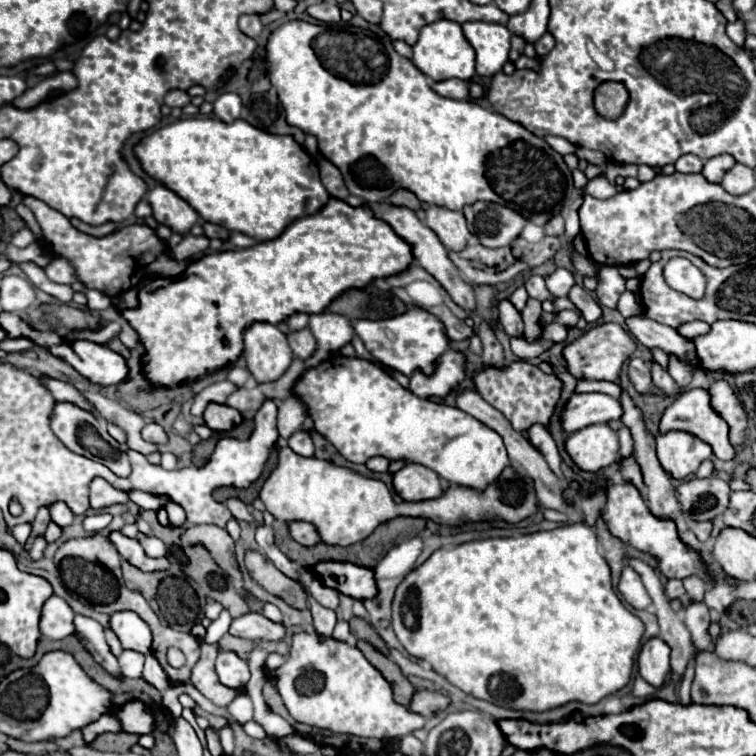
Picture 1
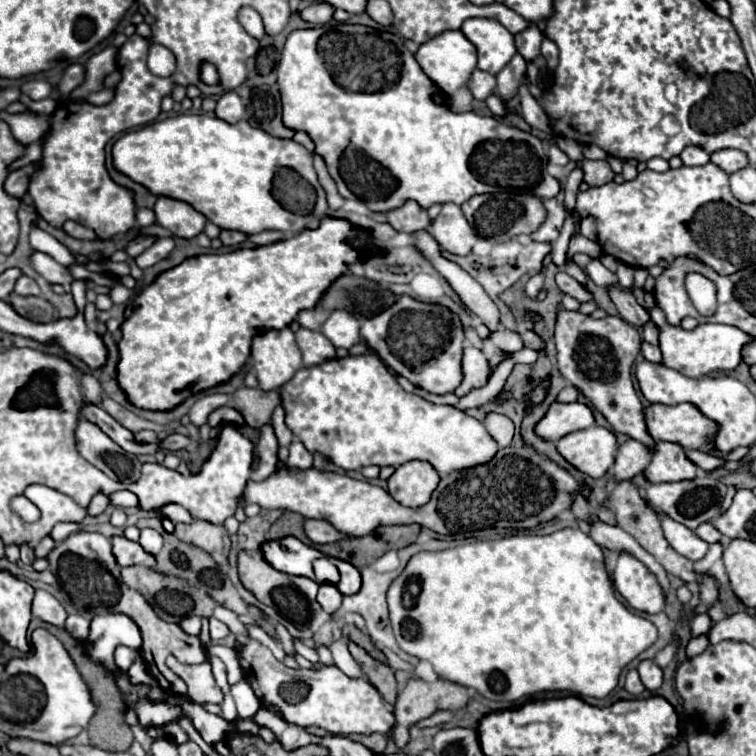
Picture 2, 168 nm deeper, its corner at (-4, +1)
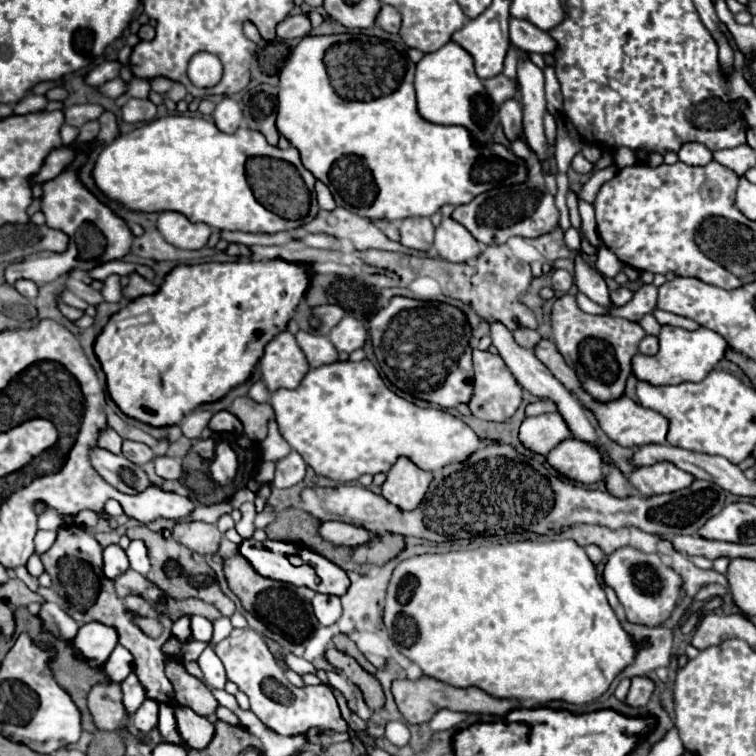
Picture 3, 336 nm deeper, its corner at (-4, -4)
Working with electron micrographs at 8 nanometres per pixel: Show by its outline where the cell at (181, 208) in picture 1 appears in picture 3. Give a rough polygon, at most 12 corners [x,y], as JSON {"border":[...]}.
{"border":[[162,211],[156,225],[180,249],[202,249],[212,233],[176,211]]}

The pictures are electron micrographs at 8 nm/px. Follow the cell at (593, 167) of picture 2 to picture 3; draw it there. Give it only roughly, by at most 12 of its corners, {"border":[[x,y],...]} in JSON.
{"border":[[582,157],[572,159],[572,169],[586,175],[594,171],[594,163]]}

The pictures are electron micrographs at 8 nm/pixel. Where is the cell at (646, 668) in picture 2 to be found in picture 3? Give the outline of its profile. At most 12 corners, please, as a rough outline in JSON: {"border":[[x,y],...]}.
{"border":[[634,677],[626,703],[642,707],[650,701],[654,681]]}

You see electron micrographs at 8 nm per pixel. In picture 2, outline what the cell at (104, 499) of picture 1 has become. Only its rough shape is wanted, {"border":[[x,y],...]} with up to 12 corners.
{"border":[[94,496],[88,514],[98,516],[106,510],[108,498]]}

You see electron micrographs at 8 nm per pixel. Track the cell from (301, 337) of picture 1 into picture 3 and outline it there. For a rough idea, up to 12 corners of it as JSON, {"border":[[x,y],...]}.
{"border":[[298,331],[296,339],[312,369],[338,361],[328,337]]}

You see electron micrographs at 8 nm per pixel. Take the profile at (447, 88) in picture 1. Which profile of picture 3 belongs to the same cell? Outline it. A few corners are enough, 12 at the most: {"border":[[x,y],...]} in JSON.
{"border":[[504,77],[484,79],[488,95],[500,105],[518,97],[516,83]]}

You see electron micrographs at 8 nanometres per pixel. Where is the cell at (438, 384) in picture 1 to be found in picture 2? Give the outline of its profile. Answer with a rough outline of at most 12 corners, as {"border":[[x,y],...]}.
{"border":[[466,346],[464,380],[454,392],[466,396],[486,386],[492,366],[482,350]]}

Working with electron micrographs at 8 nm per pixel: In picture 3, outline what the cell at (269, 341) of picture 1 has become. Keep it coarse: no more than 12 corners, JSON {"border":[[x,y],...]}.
{"border":[[278,333],[258,361],[270,393],[296,389],[308,361],[292,333]]}

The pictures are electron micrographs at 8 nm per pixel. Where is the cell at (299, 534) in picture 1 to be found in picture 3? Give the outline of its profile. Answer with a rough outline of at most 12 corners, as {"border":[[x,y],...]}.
{"border":[[324,521],[318,533],[332,545],[364,545],[370,531]]}

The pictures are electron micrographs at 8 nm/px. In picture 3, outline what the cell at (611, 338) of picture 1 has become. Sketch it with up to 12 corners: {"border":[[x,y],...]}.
{"border":[[574,295],[552,307],[552,335],[596,401],[624,395],[646,335],[588,315]]}

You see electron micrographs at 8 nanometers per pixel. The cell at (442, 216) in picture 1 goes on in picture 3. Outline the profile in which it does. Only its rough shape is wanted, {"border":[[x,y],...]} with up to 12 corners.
{"border":[[444,217],[434,245],[442,259],[462,263],[480,255],[464,225]]}

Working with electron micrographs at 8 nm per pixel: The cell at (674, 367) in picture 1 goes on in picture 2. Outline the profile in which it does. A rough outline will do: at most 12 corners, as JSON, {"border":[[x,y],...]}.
{"border":[[656,306],[662,364],[698,378],[734,370],[742,330],[698,324],[684,330]]}

